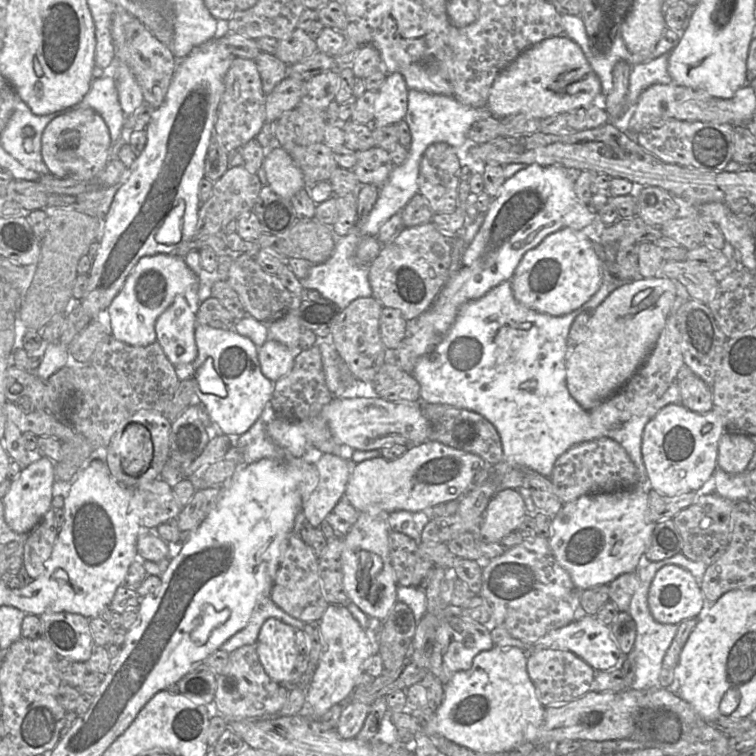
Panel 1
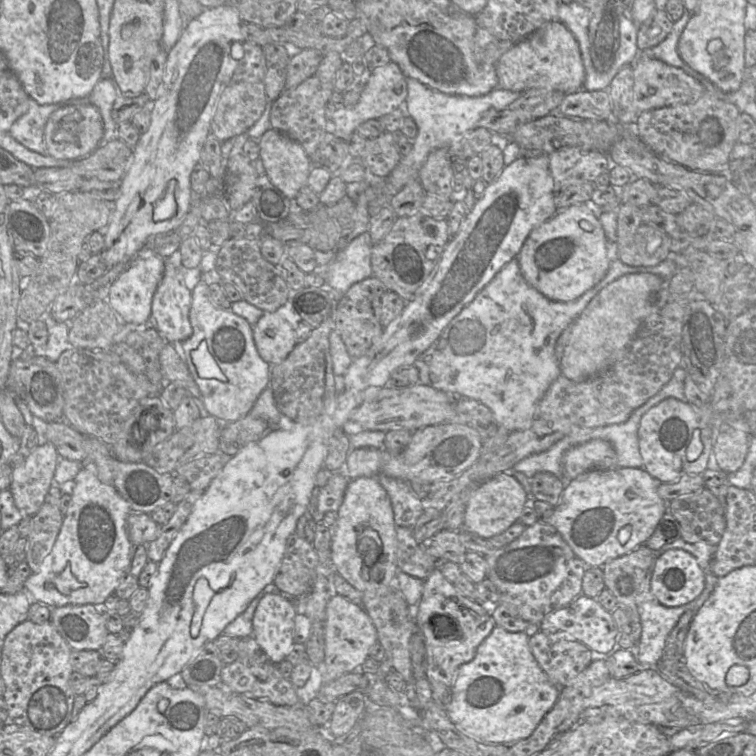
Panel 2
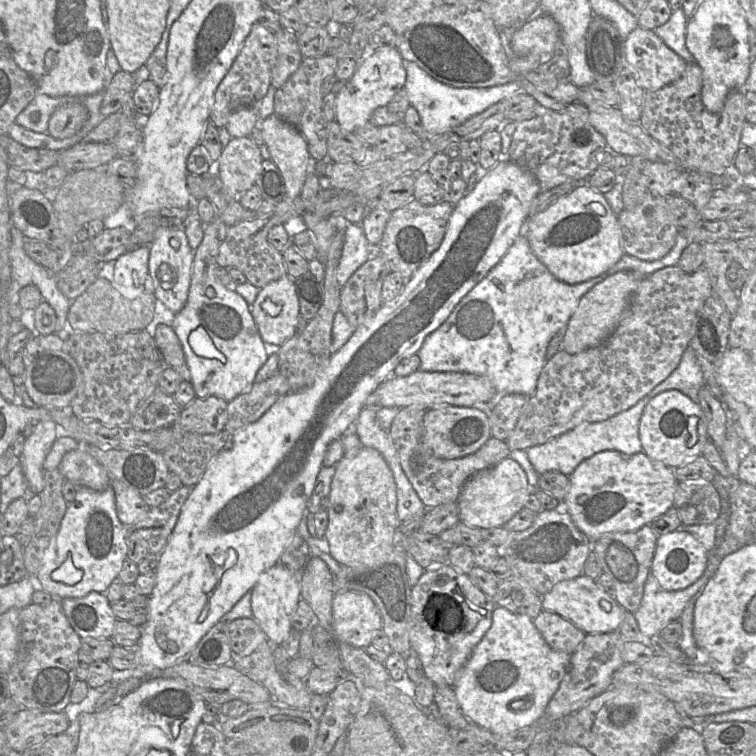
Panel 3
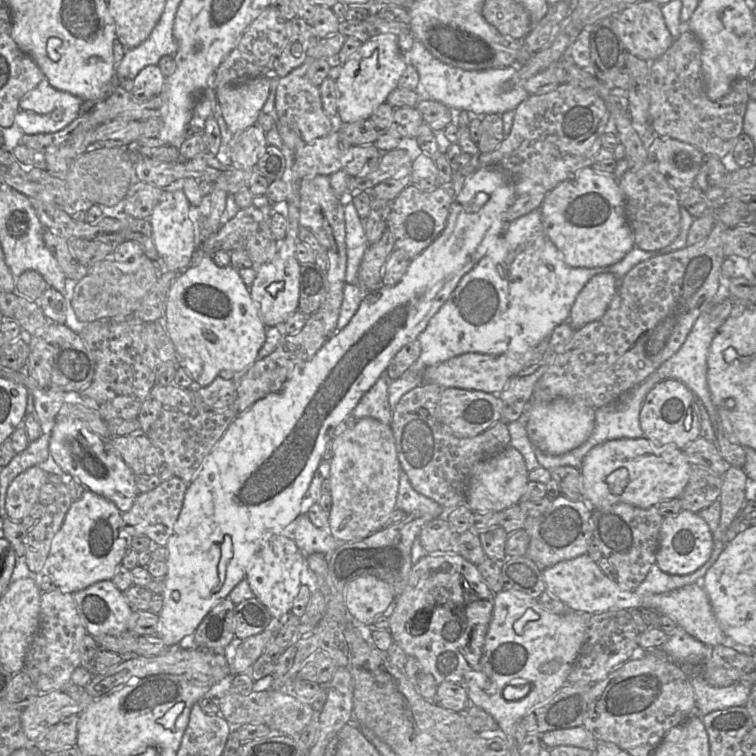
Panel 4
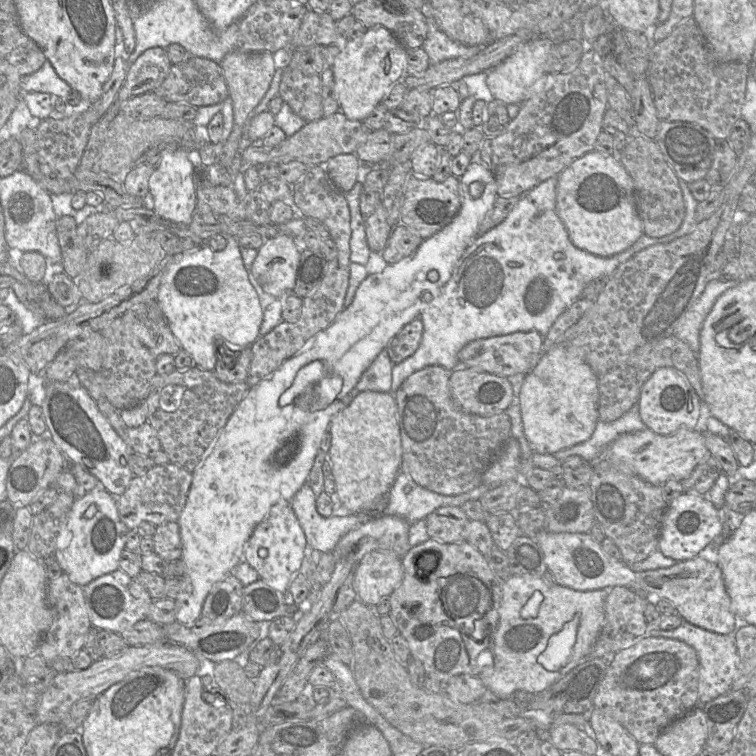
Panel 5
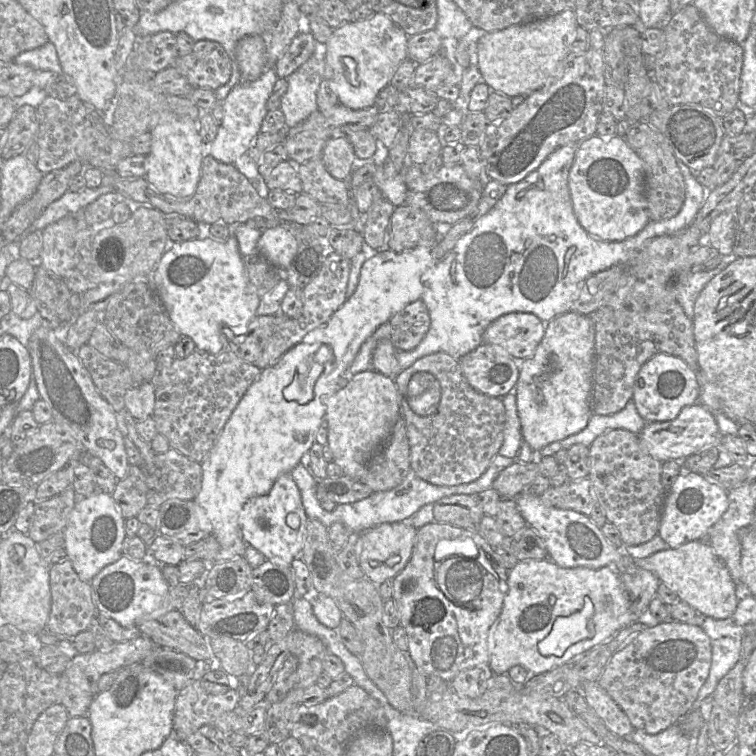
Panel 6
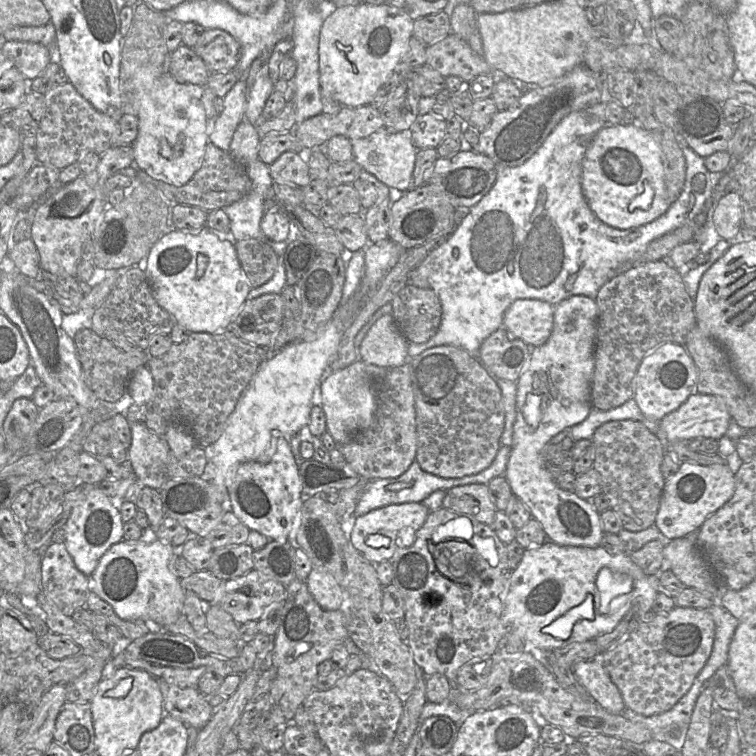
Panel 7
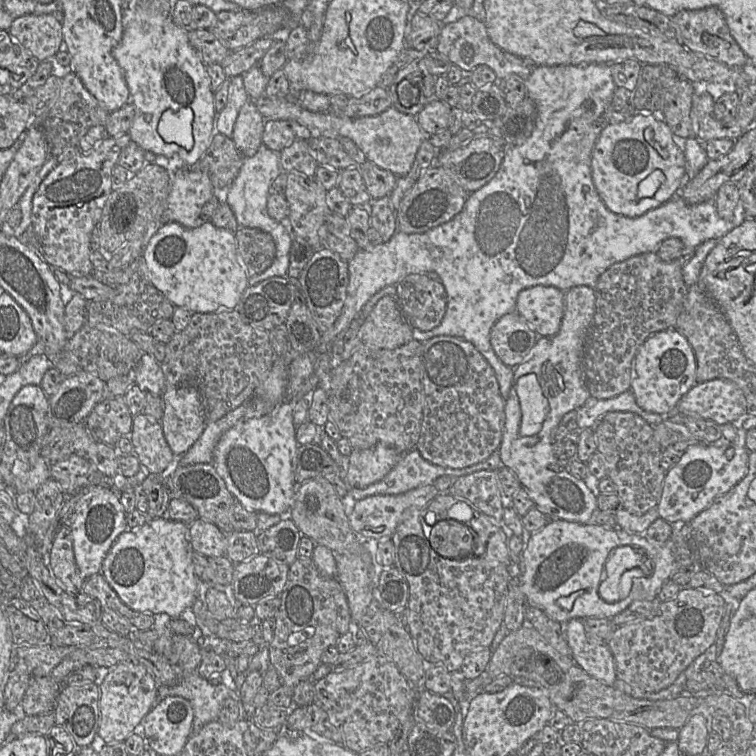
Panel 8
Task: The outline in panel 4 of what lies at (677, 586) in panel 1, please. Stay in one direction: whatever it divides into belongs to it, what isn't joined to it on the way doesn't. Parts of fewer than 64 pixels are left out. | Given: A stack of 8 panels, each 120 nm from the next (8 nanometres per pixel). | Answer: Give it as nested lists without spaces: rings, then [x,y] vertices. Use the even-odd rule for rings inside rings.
[[[682,510],[678,515],[662,520],[656,563],[665,573],[684,576],[701,568],[710,558],[714,537],[708,524],[698,513]]]

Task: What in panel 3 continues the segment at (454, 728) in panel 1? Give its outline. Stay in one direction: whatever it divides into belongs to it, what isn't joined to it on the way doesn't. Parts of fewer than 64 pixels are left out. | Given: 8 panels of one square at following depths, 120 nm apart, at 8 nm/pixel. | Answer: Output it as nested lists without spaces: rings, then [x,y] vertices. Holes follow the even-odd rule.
[[[495,606],[489,630],[458,673],[454,690],[463,715],[494,735],[507,735],[539,719],[556,693],[571,655],[553,650],[524,614]]]

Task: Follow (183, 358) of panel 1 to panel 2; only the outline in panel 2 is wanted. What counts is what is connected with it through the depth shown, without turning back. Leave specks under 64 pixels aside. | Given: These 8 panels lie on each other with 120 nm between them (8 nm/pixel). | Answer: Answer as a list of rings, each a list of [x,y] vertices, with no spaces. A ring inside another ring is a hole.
[[[180,251],[165,259],[165,270],[153,296],[151,322],[168,343],[181,345],[192,335],[190,323],[192,292],[186,287]]]

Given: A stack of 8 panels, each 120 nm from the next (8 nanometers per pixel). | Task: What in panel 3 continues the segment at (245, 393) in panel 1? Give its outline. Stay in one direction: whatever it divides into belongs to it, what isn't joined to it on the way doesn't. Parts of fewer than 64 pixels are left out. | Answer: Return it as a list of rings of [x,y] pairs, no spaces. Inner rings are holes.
[[[219,220],[204,224],[204,237],[195,250],[191,284],[184,308],[175,314],[174,329],[184,351],[186,374],[196,397],[217,396],[226,402],[246,393],[268,356],[280,347],[265,343],[251,313],[251,306],[236,290],[227,289],[216,277],[220,239]]]

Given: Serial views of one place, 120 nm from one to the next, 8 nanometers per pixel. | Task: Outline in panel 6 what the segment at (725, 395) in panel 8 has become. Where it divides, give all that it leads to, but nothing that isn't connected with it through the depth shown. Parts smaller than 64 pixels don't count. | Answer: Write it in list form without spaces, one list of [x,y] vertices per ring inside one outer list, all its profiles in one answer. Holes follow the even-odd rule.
[[[699,402],[683,408],[671,421],[647,423],[640,434],[649,454],[662,463],[669,460],[683,461],[706,448],[718,446],[722,437],[714,414]]]

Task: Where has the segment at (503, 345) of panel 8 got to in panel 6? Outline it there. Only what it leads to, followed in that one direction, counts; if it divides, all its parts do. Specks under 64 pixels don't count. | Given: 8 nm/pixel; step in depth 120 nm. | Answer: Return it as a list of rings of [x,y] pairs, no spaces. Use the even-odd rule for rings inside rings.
[[[482,343],[459,361],[464,377],[475,390],[498,398],[515,391],[521,361],[504,349]]]

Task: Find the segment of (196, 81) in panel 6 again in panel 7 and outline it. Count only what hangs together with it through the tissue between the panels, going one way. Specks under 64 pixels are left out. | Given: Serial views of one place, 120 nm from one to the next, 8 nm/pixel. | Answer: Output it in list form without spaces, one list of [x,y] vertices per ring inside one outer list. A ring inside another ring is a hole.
[[[206,29],[207,32],[197,41],[193,50],[203,60],[211,74],[233,70],[239,59],[240,45],[229,33],[220,29]]]

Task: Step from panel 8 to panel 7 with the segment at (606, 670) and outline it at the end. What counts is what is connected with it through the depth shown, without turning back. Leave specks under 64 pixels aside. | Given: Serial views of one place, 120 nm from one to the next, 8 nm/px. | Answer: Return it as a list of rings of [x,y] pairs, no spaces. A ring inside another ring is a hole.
[[[598,659],[576,662],[573,673],[586,692],[606,711],[621,714],[626,709],[619,689]]]

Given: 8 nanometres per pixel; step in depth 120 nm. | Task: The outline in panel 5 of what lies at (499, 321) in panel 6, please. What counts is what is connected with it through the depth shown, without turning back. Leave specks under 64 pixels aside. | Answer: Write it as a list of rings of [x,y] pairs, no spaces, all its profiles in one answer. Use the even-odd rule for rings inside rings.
[[[534,330],[476,339],[458,352],[457,367],[473,368],[508,379],[517,374],[526,374],[541,356],[543,339],[544,336]]]

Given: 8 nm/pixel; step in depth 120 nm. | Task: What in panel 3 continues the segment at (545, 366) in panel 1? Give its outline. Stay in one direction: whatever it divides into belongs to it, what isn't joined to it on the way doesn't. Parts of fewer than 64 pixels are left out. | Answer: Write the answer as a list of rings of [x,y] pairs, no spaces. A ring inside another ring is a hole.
[[[524,230],[501,261],[460,300],[447,319],[426,337],[417,353],[420,358],[420,370],[476,374],[486,378],[498,396],[523,394],[531,397],[536,391],[540,374],[547,362],[546,351],[551,338],[560,329],[566,328],[585,293],[607,276],[618,271],[629,270],[649,275],[664,267],[677,265],[687,245],[687,238],[678,231],[673,247],[660,259],[646,261],[624,253],[606,273],[584,282],[568,284],[555,278],[538,260],[531,250]]]

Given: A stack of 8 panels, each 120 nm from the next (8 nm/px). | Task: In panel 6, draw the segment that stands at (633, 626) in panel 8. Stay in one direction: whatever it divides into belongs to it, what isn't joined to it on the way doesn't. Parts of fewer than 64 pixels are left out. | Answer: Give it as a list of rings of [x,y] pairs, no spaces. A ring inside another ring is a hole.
[[[647,610],[647,613],[643,617],[641,617],[638,622],[643,624],[645,628],[639,633],[637,633],[632,640],[630,640],[626,645],[621,647],[611,657],[598,683],[609,694],[609,696],[618,704],[618,706],[624,711],[634,729],[641,729],[645,731],[647,734],[655,735],[666,730],[672,725],[680,723],[690,712],[691,707],[697,700],[699,690],[706,681],[709,674],[709,669],[711,665],[711,656],[712,656],[711,643],[708,635],[700,626],[689,623],[677,622],[673,620],[658,622],[656,619],[652,618],[649,615],[649,610]]]

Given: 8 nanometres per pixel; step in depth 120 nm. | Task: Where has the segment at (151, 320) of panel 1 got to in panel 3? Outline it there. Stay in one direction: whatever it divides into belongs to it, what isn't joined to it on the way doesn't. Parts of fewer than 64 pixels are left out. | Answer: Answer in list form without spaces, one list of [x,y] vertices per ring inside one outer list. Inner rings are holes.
[[[149,246],[121,255],[112,264],[112,283],[126,298],[135,298],[145,290],[149,273]]]

